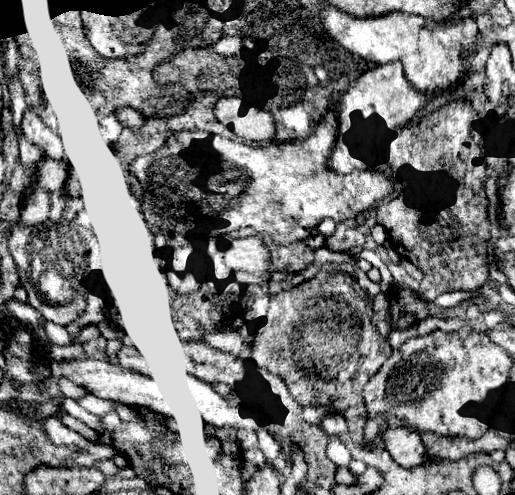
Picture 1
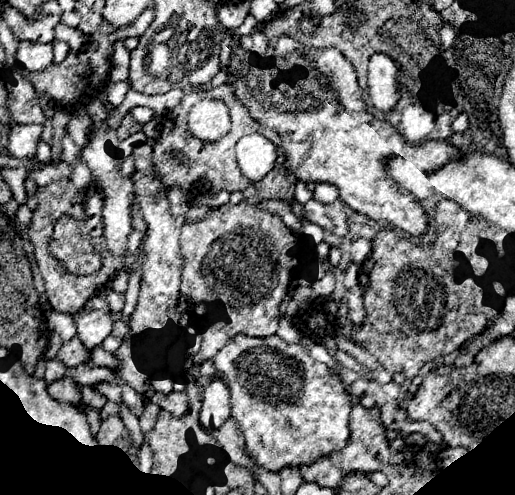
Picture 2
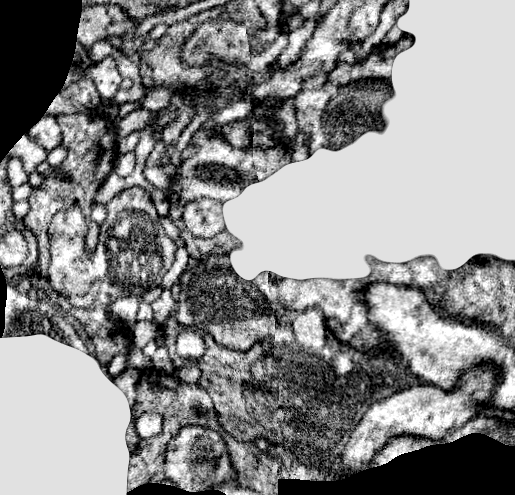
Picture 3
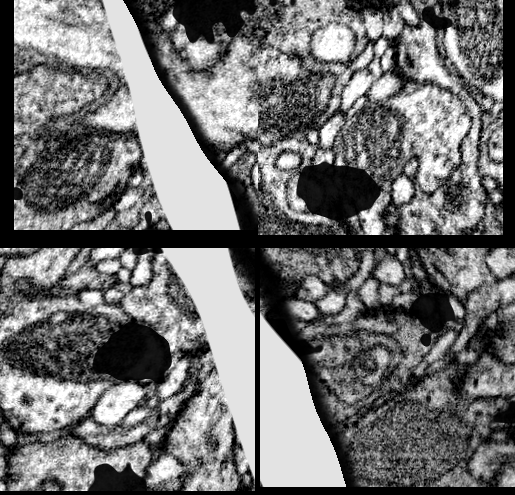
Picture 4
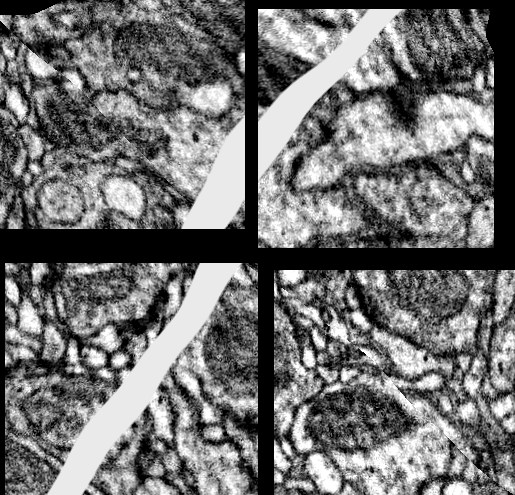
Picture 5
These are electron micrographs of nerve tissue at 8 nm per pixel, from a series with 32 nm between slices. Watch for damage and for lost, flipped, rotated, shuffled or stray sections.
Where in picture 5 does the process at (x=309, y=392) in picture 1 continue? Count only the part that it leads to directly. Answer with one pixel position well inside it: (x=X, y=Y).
(x=243, y=356)

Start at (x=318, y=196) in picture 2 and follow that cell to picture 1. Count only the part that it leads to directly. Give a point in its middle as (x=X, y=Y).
(x=326, y=227)

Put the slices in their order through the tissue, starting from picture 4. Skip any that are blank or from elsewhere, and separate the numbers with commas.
4, 5, 3, 2, 1

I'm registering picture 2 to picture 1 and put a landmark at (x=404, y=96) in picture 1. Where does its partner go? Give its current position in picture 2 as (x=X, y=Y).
(x=508, y=204)

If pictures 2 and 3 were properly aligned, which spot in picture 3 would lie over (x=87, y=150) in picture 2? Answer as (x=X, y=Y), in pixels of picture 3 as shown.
(x=149, y=114)

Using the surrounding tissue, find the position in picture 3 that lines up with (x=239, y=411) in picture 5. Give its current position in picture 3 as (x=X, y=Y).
(x=370, y=62)

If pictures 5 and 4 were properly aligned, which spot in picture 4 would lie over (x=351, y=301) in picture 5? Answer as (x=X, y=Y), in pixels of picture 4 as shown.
(x=136, y=181)

